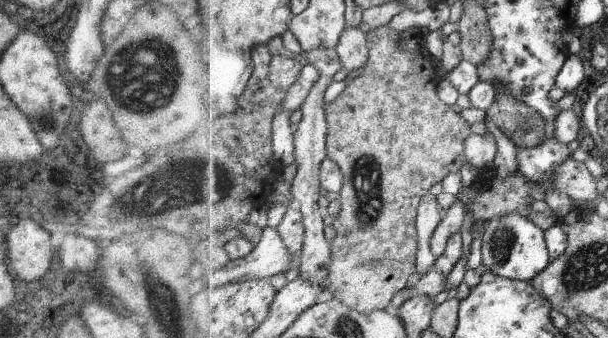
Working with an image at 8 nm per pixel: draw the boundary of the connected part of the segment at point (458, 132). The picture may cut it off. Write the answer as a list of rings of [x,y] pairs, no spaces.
[[[388,27],[370,29],[367,34],[367,40],[369,40],[369,62],[367,62],[364,71],[353,81],[349,82],[334,101],[330,103],[325,102],[325,116],[327,116],[327,124],[329,124],[329,138],[327,138],[327,141],[329,142],[330,157],[339,163],[346,176],[339,198],[342,209],[335,216],[333,224],[337,230],[337,236],[333,240],[333,262],[327,284],[335,298],[343,301],[345,308],[347,307],[362,313],[372,313],[373,311],[383,309],[391,310],[395,296],[410,286],[410,278],[418,271],[419,263],[420,234],[417,223],[420,204],[435,184],[443,182],[451,172],[460,172],[460,168],[465,162],[464,142],[471,134],[470,126],[461,118],[460,114],[453,110],[453,105],[447,105],[439,98],[437,86],[439,86],[439,81],[442,78],[437,75],[434,63],[429,60],[427,53],[421,50],[417,50],[417,52],[401,50],[400,34],[401,32]]]

